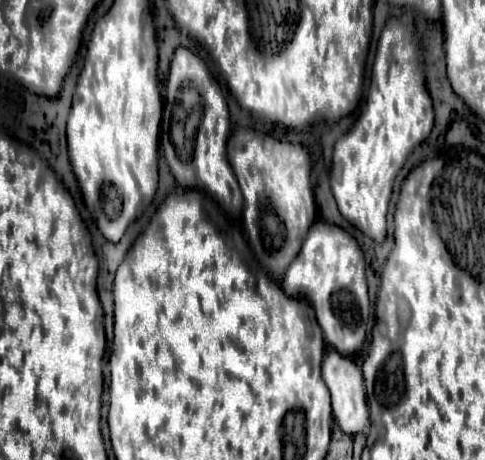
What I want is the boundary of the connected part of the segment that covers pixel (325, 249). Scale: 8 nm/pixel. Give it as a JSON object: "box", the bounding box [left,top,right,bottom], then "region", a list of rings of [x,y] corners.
{"box":[283,221,369,355],"region":[[[317,221],[303,241],[303,249],[287,267],[283,277],[283,291],[287,295],[305,295],[317,315],[325,341],[343,355],[353,355],[367,335],[369,299],[365,279],[365,257],[357,241],[341,227],[327,221]]]}

